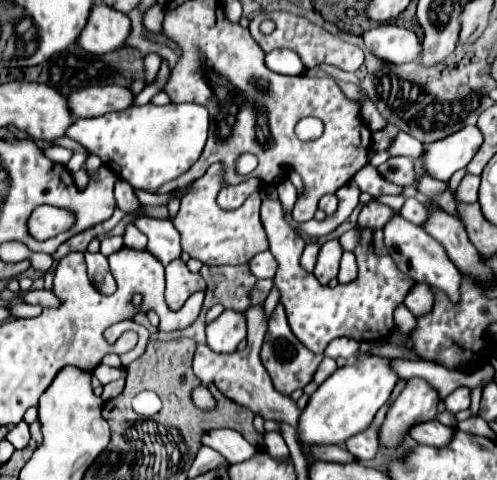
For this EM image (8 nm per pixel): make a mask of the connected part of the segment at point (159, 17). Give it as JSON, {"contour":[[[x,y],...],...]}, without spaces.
{"contour":[[[155,4],[151,10],[147,10],[143,22],[145,22],[145,28],[153,30],[155,34],[161,34],[161,30],[163,30],[163,8],[159,4]]]}

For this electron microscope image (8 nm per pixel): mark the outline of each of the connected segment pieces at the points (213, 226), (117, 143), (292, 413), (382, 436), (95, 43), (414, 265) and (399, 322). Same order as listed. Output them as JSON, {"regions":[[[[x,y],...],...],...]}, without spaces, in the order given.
{"regions":[[[[219,162],[209,166],[205,176],[195,180],[187,196],[181,200],[181,208],[173,224],[181,232],[181,248],[191,258],[201,260],[203,264],[247,264],[247,254],[269,250],[267,234],[259,218],[261,198],[259,194],[251,194],[241,208],[221,210],[217,206],[217,194],[225,186],[223,174],[225,166],[221,166]]],[[[145,104],[145,106],[131,106],[121,112],[109,112],[97,118],[77,118],[77,122],[67,130],[67,136],[83,144],[91,154],[99,156],[105,166],[109,166],[119,178],[127,180],[135,190],[157,192],[165,182],[179,178],[189,170],[203,152],[205,140],[209,130],[209,114],[207,108],[201,104]]],[[[255,304],[249,306],[245,312],[247,320],[249,320],[249,332],[247,332],[247,348],[243,352],[233,352],[233,354],[217,354],[213,350],[209,350],[205,344],[197,346],[195,358],[193,358],[193,372],[201,378],[203,384],[215,384],[227,398],[231,398],[237,404],[243,404],[247,408],[251,408],[255,414],[261,414],[265,420],[275,420],[275,422],[287,422],[293,428],[297,426],[299,414],[301,410],[297,408],[297,404],[289,398],[279,394],[273,384],[271,378],[259,358],[259,350],[263,344],[263,336],[267,332],[267,316],[265,316],[265,306],[263,304]]],[[[411,378],[387,412],[379,430],[379,444],[387,450],[401,448],[409,434],[409,426],[429,422],[437,416],[437,402],[437,392],[425,380]]],[[[95,2],[89,22],[77,44],[91,54],[107,54],[125,46],[131,34],[131,20],[127,14],[105,6],[105,2]]],[[[395,214],[385,226],[383,226],[383,236],[385,236],[385,246],[393,258],[393,262],[399,266],[403,274],[409,274],[415,282],[425,282],[429,286],[435,286],[443,290],[453,302],[459,300],[459,282],[461,274],[457,274],[457,268],[453,262],[449,262],[449,256],[445,254],[443,246],[433,240],[421,226],[415,226]]],[[[405,304],[397,306],[397,310],[395,310],[395,326],[403,334],[409,334],[415,328],[415,316],[407,310]]]]}

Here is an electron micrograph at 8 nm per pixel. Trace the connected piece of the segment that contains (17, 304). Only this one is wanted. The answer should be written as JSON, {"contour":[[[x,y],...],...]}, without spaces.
{"contour":[[[13,300],[7,304],[9,310],[17,316],[17,318],[34,318],[41,314],[41,306],[31,306],[31,304],[25,304],[21,300]]]}

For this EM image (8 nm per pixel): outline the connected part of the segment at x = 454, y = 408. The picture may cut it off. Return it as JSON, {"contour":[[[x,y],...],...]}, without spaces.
{"contour":[[[459,386],[455,392],[451,392],[445,398],[445,406],[449,412],[459,412],[459,410],[467,410],[471,404],[471,390],[467,386]]]}

